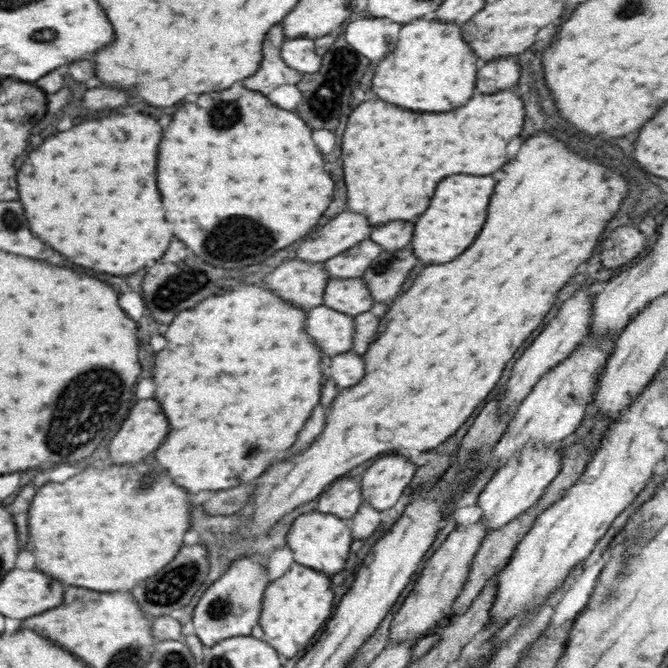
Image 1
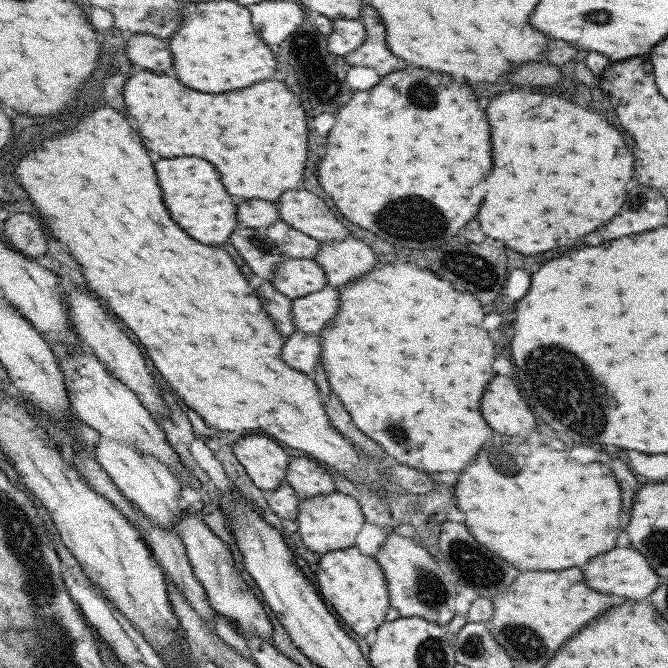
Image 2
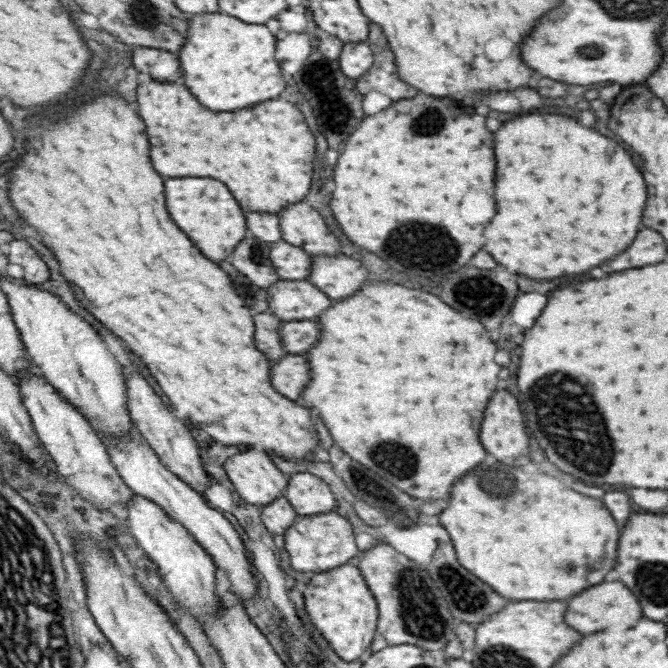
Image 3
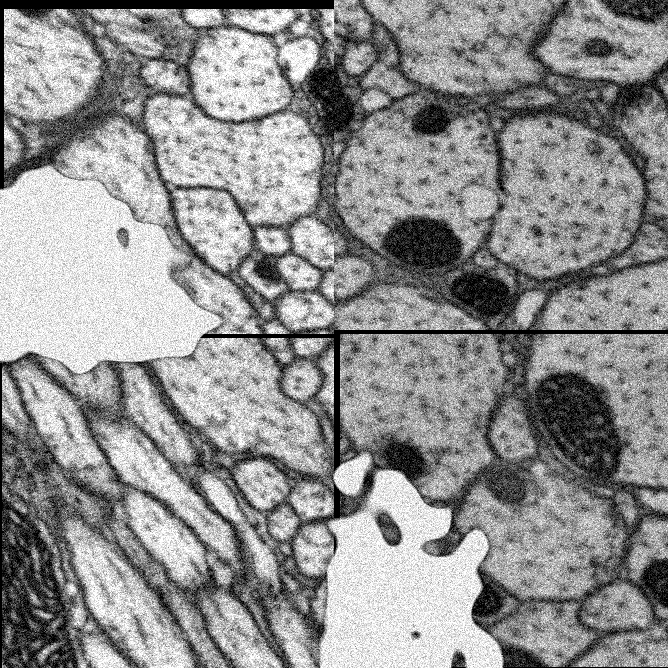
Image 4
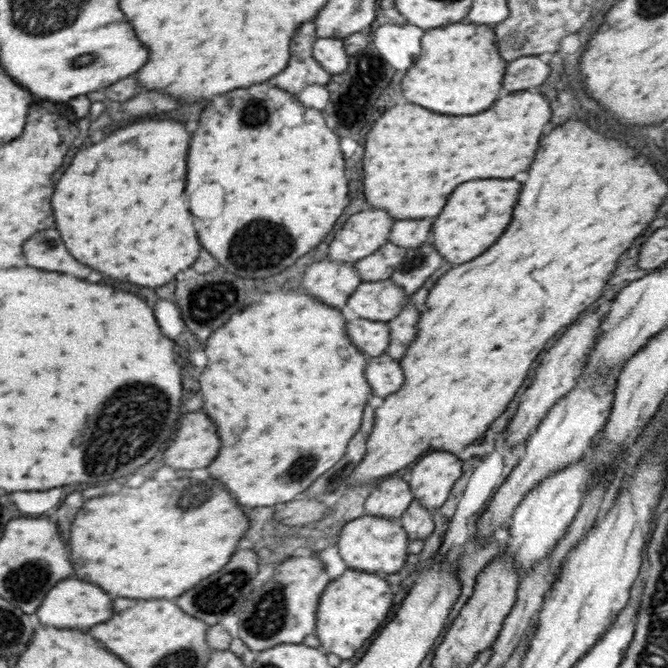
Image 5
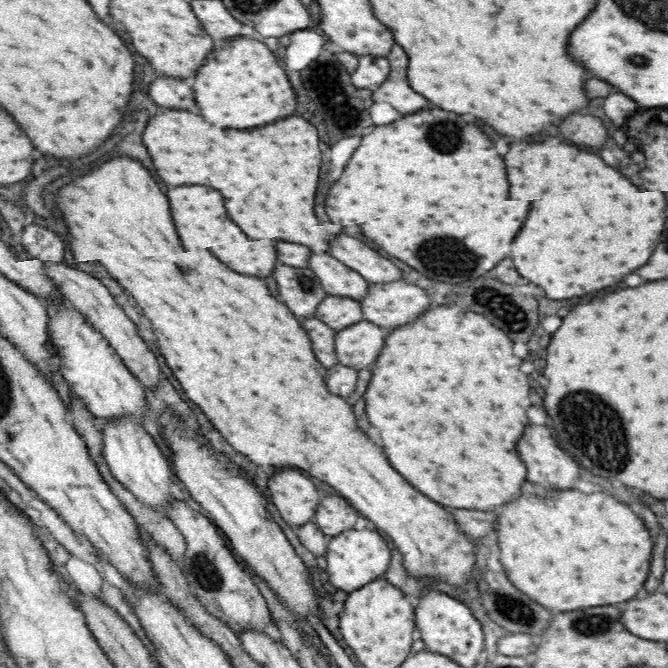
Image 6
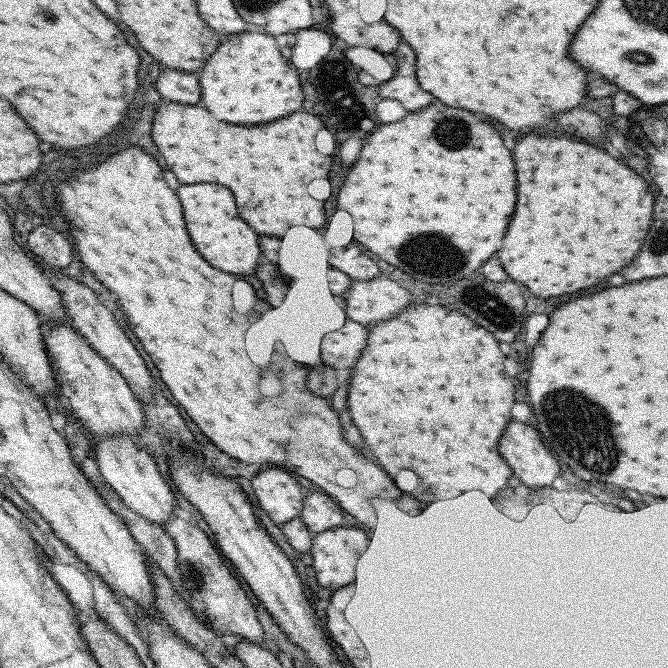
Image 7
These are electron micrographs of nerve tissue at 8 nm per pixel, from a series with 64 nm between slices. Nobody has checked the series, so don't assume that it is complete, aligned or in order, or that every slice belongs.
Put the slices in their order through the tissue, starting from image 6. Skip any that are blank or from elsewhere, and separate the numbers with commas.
6, 7, 1, 2, 5, 4, 3

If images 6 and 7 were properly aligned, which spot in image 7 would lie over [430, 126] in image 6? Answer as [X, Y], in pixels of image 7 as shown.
[441, 125]

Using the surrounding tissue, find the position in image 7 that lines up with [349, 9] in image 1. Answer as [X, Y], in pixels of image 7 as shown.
[326, 20]

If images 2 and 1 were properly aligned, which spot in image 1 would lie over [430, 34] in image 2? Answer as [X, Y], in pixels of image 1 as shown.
[221, 52]

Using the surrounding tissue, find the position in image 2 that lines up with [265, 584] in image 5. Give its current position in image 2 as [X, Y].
[428, 555]

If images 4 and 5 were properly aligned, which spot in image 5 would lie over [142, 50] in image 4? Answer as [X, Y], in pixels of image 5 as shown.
[553, 44]

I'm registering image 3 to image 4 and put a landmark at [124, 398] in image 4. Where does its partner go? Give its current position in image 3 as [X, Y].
[123, 395]

